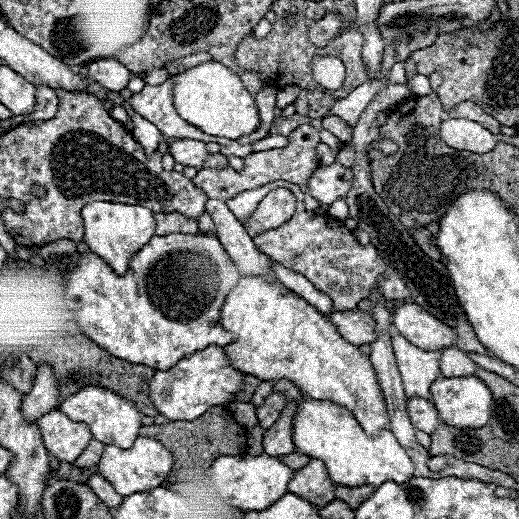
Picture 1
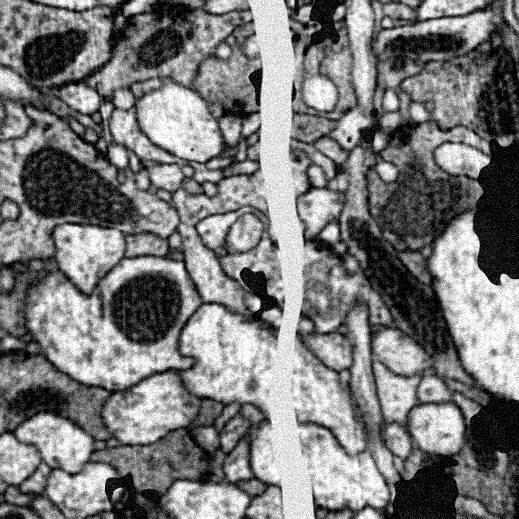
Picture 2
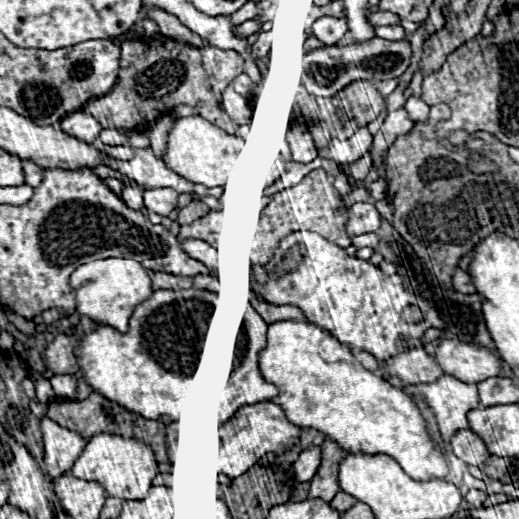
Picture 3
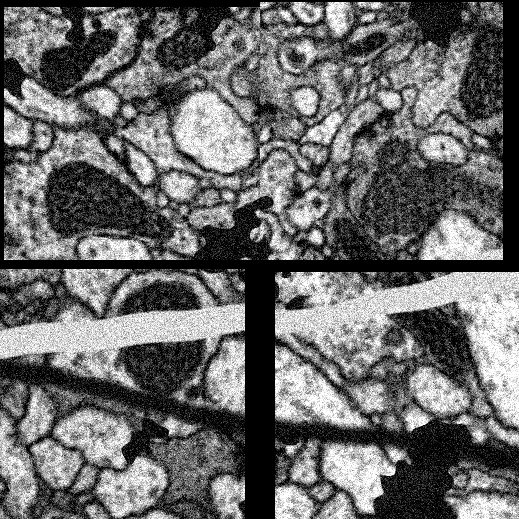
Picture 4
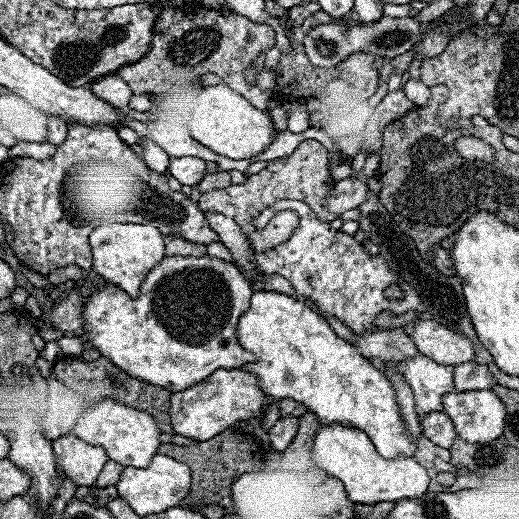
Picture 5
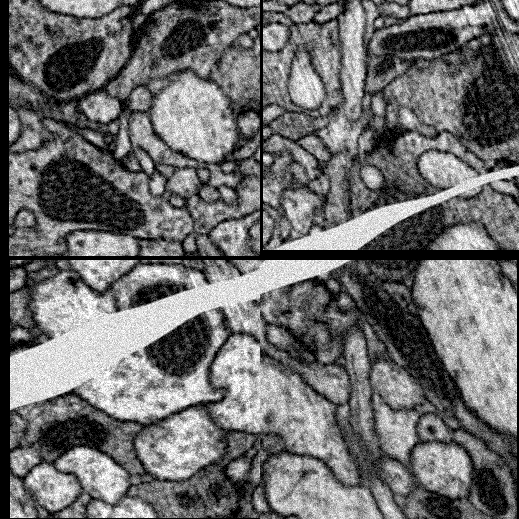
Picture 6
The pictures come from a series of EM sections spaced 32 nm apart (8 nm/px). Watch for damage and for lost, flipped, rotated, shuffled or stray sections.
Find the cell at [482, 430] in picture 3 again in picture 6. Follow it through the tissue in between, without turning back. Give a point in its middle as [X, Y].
[443, 469]

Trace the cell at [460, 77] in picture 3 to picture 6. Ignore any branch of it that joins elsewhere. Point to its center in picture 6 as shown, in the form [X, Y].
[500, 104]

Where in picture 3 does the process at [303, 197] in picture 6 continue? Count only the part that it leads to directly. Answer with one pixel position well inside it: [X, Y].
[364, 218]

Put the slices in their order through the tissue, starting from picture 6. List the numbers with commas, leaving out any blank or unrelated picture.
6, 2, 1, 4, 5, 3

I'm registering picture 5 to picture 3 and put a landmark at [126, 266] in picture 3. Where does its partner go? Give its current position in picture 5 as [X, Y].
[143, 232]

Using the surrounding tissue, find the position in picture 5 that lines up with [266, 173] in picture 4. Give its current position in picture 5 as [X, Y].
[297, 162]

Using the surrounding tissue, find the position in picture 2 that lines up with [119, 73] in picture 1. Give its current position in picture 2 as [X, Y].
[89, 95]

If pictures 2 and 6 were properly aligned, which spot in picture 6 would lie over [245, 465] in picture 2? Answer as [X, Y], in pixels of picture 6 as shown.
[263, 498]

